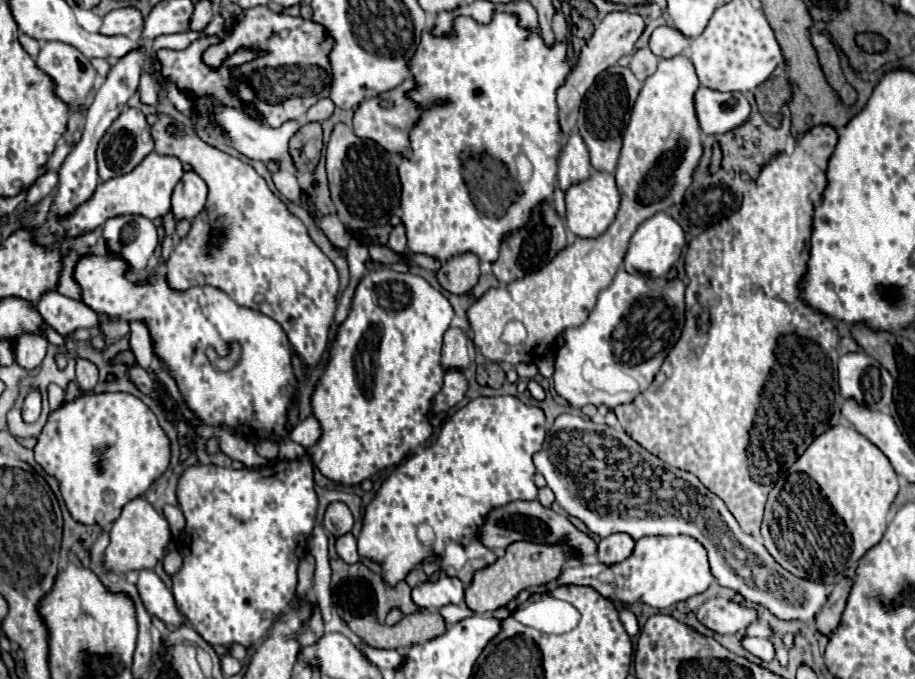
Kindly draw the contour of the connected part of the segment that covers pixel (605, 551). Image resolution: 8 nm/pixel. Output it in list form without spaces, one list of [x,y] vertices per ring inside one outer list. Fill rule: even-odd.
[[[610,534],[598,544],[598,560],[604,564],[616,564],[626,560],[634,550],[634,540],[628,534]]]

